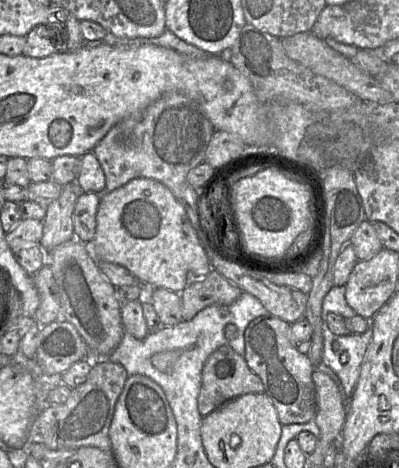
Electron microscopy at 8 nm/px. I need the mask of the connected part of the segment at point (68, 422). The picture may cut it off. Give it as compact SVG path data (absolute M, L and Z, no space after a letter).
M106 358L95 360L86 381L71 390L65 403L51 405L41 412L33 426L33 441L40 441L52 450L91 446L111 451L109 429L128 376L119 363Z

